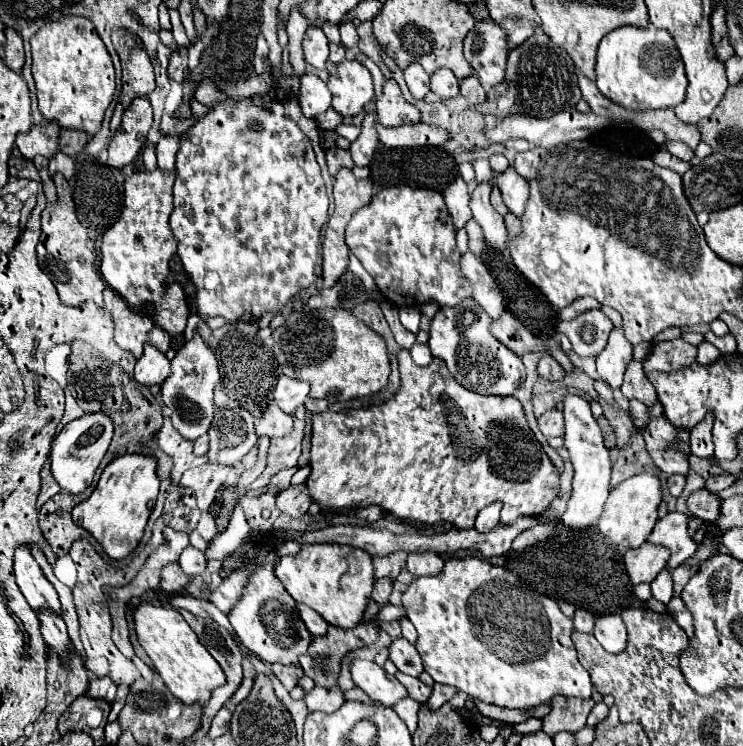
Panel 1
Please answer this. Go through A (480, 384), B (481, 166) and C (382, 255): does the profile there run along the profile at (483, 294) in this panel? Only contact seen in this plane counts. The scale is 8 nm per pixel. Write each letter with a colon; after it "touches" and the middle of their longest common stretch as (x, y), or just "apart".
A: touches (482, 308)
B: apart
C: touches (464, 277)

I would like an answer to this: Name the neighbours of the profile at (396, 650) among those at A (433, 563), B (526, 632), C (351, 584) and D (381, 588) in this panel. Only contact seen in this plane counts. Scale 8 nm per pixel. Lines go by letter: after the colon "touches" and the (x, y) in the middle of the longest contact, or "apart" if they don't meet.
A: apart
B: touches (419, 655)
C: apart
D: apart

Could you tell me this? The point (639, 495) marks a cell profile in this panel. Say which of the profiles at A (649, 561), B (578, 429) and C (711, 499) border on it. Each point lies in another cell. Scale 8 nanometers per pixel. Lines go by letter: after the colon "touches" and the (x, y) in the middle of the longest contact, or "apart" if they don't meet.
A: touches (634, 547)
B: touches (604, 505)
C: apart

